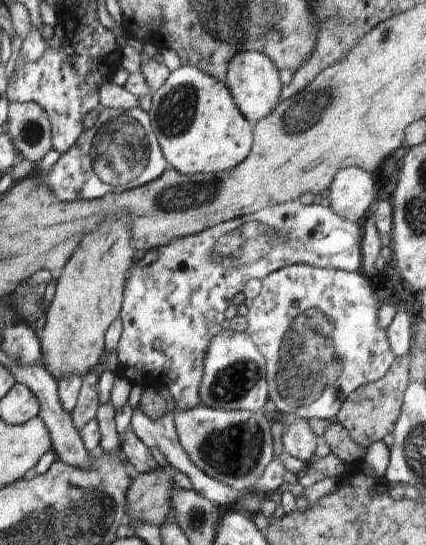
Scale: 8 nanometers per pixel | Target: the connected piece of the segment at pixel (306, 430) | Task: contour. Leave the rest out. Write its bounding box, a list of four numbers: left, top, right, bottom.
[282,418,317,464]

